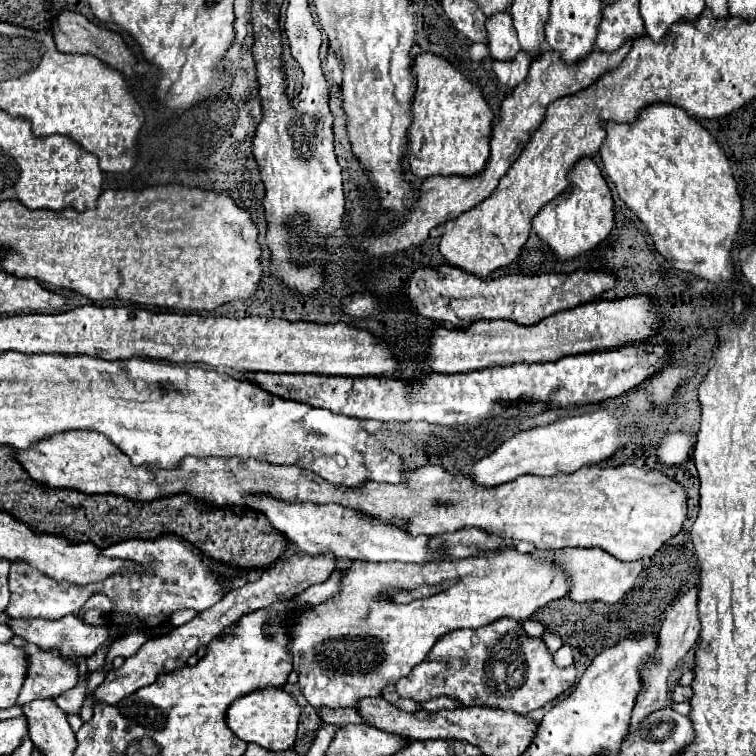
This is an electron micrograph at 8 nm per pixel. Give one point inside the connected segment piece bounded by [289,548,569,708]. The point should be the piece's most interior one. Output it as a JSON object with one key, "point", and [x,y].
{"point":[352,646]}

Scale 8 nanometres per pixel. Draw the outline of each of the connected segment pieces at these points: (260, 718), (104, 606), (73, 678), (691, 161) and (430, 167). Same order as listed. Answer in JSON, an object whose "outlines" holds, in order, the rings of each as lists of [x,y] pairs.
{"outlines":[[[[267,688],[265,692],[249,692],[249,696],[237,698],[227,712],[227,724],[245,742],[255,742],[267,750],[283,752],[293,748],[297,740],[297,724],[299,724],[299,706],[293,696],[289,696],[281,688]]],[[[96,593],[92,595],[83,606],[84,612],[93,608],[99,608],[102,612],[110,613],[113,608],[113,603],[106,595]]],[[[25,644],[23,652],[27,658],[27,676],[16,705],[59,696],[77,684],[77,664],[69,664],[55,650],[43,652],[35,644]]],[[[651,104],[631,124],[609,122],[607,138],[601,146],[601,158],[609,178],[615,182],[619,198],[637,214],[653,238],[655,250],[677,270],[705,278],[711,284],[729,282],[737,286],[731,248],[741,228],[743,206],[737,180],[733,178],[729,160],[715,138],[697,124],[683,108],[673,104]]],[[[423,52],[415,58],[417,90],[413,100],[413,122],[409,126],[407,156],[417,178],[429,176],[473,176],[485,168],[493,112],[481,94],[481,86],[457,70],[447,58]]]]}

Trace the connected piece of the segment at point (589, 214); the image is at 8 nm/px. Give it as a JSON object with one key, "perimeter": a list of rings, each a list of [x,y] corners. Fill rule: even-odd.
{"perimeter":[[[583,158],[569,172],[569,180],[569,190],[545,204],[533,218],[535,234],[551,248],[557,260],[571,260],[595,250],[615,226],[613,196],[599,166],[591,158]]]}

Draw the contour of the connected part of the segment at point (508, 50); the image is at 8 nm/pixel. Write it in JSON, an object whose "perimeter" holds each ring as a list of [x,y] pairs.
{"perimeter":[[[501,12],[499,16],[491,16],[485,24],[487,36],[489,36],[489,50],[493,60],[503,60],[509,62],[513,56],[517,56],[519,42],[517,42],[517,32],[513,28],[513,20],[509,12]]]}

